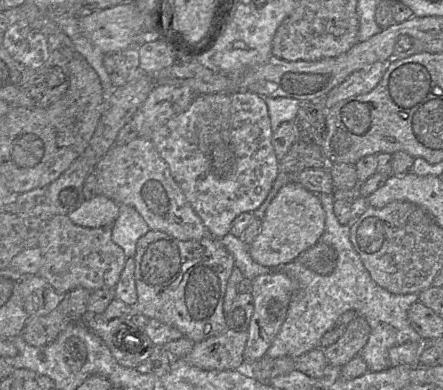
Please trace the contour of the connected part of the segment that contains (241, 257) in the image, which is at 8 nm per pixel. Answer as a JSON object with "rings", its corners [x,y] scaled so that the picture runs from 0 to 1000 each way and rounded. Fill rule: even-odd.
{"rings":[[[716,497],[722,508],[725,523],[734,541],[734,587],[718,621],[738,626],[756,638],[761,649],[758,682],[743,705],[722,705],[682,679],[673,667],[661,667],[652,674],[632,679],[623,687],[607,687],[578,674],[564,649],[560,626],[555,626],[542,608],[524,603],[519,595],[503,605],[497,615],[501,628],[517,644],[528,662],[530,682],[544,695],[553,713],[567,721],[591,703],[609,700],[614,695],[630,695],[650,705],[659,718],[673,726],[673,744],[661,756],[648,800],[646,818],[637,831],[632,849],[616,872],[600,910],[623,921],[639,913],[670,918],[677,910],[720,892],[722,872],[729,859],[740,851],[758,828],[763,815],[786,795],[799,795],[808,810],[826,818],[835,836],[835,859],[824,887],[810,903],[810,910],[824,923],[831,951],[853,954],[869,949],[880,938],[876,900],[880,892],[910,882],[914,877],[953,877],[955,892],[959,872],[932,844],[921,821],[923,787],[944,772],[941,751],[923,754],[887,754],[871,741],[856,733],[835,708],[824,687],[810,651],[801,644],[790,615],[790,579],[765,572],[754,549],[754,505],[749,497]]]}

